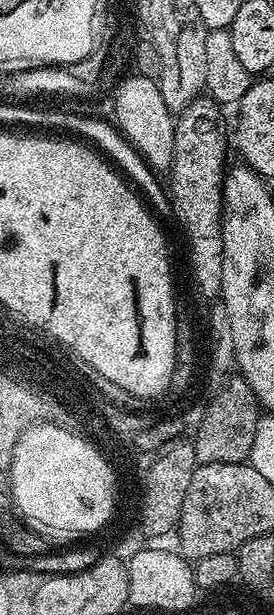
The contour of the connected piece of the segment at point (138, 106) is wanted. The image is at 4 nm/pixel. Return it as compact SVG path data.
M136 76L127 83L116 86L116 100L111 104L111 109L119 119L117 129L120 130L125 140L141 154L142 161L153 170L154 174L172 170L173 156L175 155L175 135L177 126L174 114L165 113L166 106L157 97L157 88L149 85L151 79Z

